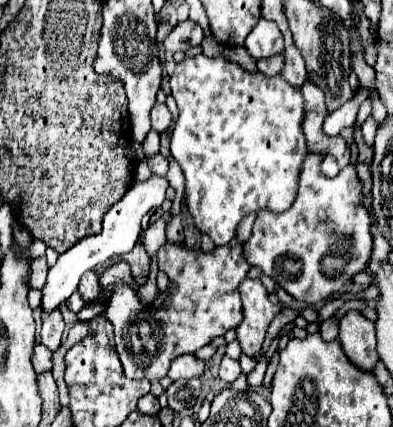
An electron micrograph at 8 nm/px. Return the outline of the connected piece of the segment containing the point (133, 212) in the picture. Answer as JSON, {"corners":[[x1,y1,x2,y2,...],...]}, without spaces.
{"corners":[[151,175,147,181,133,183,129,187,129,191,123,195,123,199,119,199,115,205,111,205,111,209,105,213,103,231,99,235,85,237,83,241,79,241,69,251,65,251,65,253,61,253,57,257,57,263,49,269,47,281,45,281,43,289,41,289,41,293,43,293,41,309,45,313,49,313,51,309,57,309,73,291,77,291,79,279,81,279,81,275,85,271,95,269,99,263,107,261,109,257,113,257,117,253,131,251,135,241,137,241,137,237,141,235,141,219,143,219,143,215,147,215,151,209,159,209,161,207,167,187,169,187,167,179,159,177,159,175]]}

